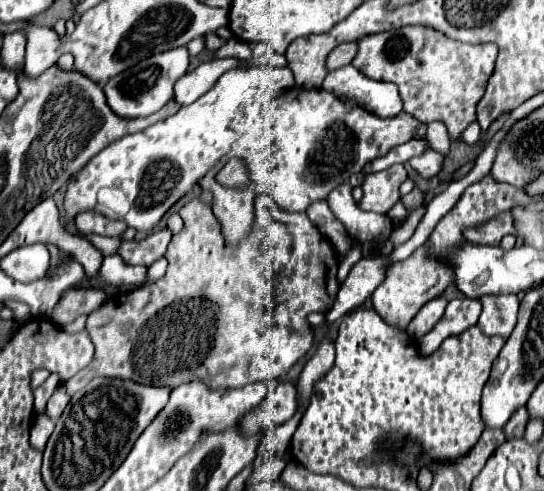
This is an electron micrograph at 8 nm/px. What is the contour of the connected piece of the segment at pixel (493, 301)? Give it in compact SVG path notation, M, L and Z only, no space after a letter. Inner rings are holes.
M504 294L504 296L490 296L486 298L484 302L484 308L482 308L482 316L478 320L478 326L484 334L488 336L496 336L500 334L502 338L508 338L516 326L516 316L518 316L518 304L516 304L516 294Z

